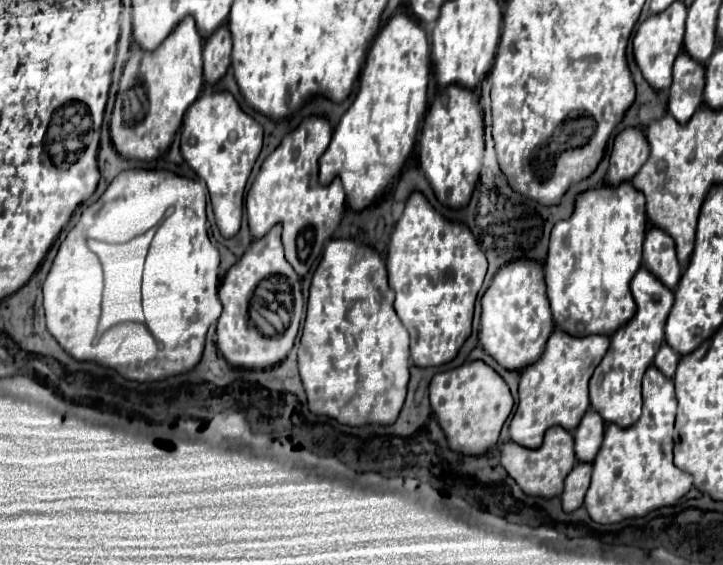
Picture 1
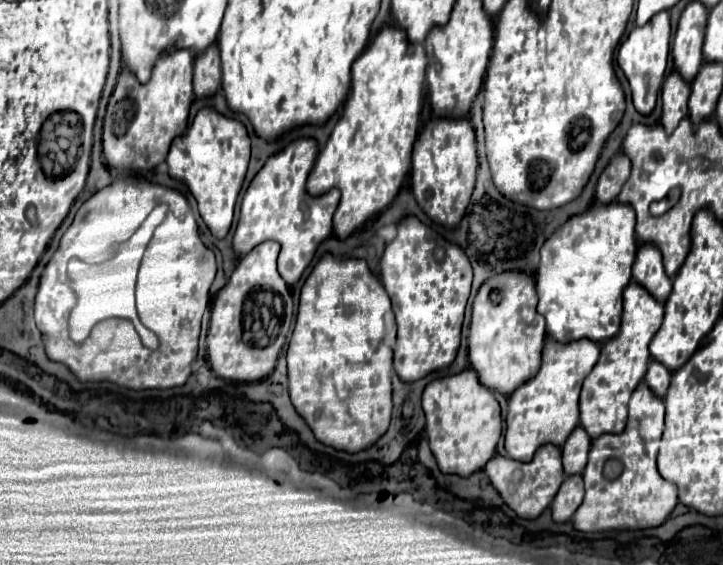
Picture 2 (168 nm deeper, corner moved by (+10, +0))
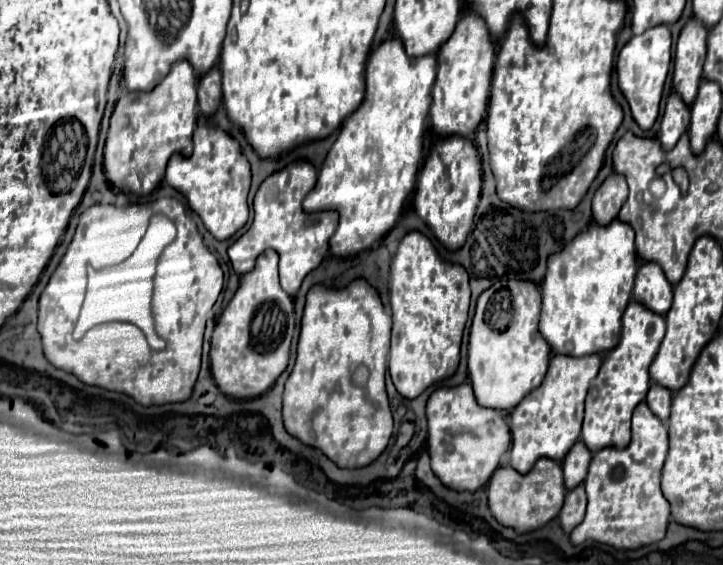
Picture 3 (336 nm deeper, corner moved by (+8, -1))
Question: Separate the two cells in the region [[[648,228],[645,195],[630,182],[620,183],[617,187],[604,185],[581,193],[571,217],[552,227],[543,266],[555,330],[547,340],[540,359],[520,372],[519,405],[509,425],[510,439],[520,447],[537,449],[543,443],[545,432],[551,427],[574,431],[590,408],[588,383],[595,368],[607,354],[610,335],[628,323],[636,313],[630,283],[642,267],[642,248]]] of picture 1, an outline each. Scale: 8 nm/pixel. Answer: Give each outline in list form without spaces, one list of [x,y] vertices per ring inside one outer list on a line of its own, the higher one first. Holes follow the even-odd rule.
[[[630,182],[620,183],[617,187],[604,185],[578,195],[571,217],[552,227],[548,254],[543,264],[555,328],[572,337],[588,337],[593,334],[610,336],[632,319],[636,313],[636,304],[630,283],[642,267],[642,248],[648,228],[645,195]]]
[[[555,328],[540,359],[520,372],[519,405],[509,425],[510,439],[531,450],[542,445],[545,432],[551,427],[574,431],[590,408],[588,383],[609,346],[608,335],[572,337]]]

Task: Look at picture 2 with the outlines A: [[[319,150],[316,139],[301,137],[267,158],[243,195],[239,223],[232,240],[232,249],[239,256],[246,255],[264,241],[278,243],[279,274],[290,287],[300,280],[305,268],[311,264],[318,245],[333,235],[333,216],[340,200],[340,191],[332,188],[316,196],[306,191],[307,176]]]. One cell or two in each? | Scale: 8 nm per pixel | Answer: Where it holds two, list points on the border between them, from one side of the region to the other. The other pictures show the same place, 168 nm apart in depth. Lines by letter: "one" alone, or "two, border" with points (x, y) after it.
A: one

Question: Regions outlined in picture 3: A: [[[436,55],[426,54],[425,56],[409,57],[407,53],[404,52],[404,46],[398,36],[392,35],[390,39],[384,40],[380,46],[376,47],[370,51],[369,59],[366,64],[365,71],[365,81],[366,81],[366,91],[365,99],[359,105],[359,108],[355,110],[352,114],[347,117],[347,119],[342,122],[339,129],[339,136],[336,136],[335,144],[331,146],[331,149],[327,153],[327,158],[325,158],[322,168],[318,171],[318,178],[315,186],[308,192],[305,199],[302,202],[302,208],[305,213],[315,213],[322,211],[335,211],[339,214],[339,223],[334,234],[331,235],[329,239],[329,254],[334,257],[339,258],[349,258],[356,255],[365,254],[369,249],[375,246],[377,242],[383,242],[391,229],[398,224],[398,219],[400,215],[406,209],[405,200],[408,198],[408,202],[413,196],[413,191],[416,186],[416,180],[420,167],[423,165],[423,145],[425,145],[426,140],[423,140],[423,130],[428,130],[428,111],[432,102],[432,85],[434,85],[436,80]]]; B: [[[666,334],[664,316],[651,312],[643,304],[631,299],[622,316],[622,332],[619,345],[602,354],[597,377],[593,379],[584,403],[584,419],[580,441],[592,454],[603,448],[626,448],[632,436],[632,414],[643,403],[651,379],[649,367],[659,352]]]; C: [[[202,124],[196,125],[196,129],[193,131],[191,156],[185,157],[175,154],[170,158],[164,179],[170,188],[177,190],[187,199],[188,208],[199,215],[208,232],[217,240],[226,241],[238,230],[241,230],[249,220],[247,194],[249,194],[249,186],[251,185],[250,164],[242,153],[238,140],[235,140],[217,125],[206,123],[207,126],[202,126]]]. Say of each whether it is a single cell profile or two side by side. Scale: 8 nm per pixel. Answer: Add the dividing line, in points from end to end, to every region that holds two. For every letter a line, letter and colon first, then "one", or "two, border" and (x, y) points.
A: one
B: one
C: one

